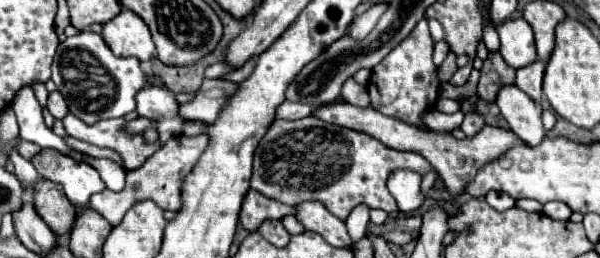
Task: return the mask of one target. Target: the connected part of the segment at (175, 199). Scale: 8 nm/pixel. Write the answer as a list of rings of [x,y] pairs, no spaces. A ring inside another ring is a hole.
[[[200,134],[196,138],[184,138],[184,136],[170,138],[140,168],[126,174],[126,186],[122,192],[104,190],[100,194],[94,194],[90,198],[90,208],[96,210],[100,216],[104,216],[110,222],[110,226],[118,226],[120,220],[124,218],[124,212],[128,212],[136,202],[142,202],[142,200],[154,200],[164,210],[180,210],[180,206],[182,206],[182,178],[188,174],[188,170],[192,170],[196,166],[198,158],[204,154],[208,144],[210,144],[208,134]]]

